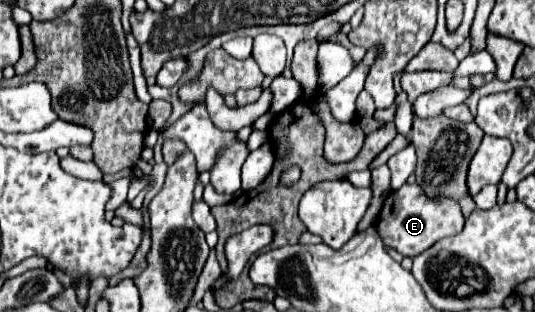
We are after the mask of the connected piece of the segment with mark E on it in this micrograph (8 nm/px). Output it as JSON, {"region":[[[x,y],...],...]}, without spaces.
{"region":[[[403,184],[399,190],[391,190],[387,194],[373,226],[377,228],[377,234],[381,236],[385,248],[415,258],[427,248],[431,248],[437,240],[445,236],[455,236],[459,230],[463,230],[463,222],[465,218],[461,214],[461,208],[453,200],[429,200],[417,184]]]}

